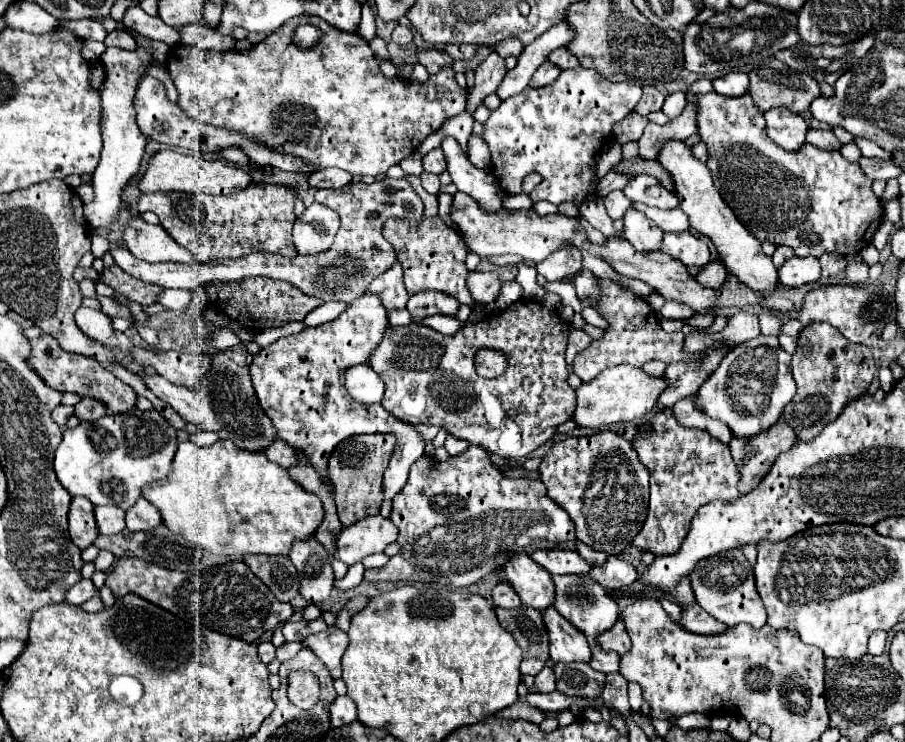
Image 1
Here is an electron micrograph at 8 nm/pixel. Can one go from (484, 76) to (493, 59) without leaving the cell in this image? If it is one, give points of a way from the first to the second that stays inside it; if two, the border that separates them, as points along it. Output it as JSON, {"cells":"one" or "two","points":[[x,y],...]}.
{"cells":"one","points":[[486,68]]}

